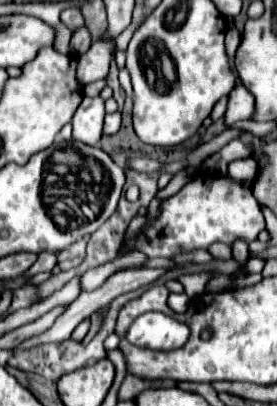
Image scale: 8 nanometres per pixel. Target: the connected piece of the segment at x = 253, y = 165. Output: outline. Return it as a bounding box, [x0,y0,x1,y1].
[229,160,259,180]

